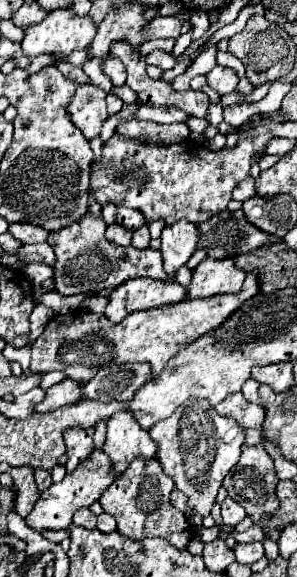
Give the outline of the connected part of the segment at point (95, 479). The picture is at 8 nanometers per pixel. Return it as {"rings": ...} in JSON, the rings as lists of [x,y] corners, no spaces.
{"rings":[[[94,450],[74,472],[66,474],[62,482],[52,484],[46,492],[42,492],[40,500],[36,502],[34,510],[26,518],[26,524],[38,532],[50,528],[50,530],[62,530],[72,524],[72,516],[78,508],[90,508],[96,500],[100,500],[100,494],[108,490],[108,486],[116,480],[116,474],[110,474],[110,458],[102,450]]]}

